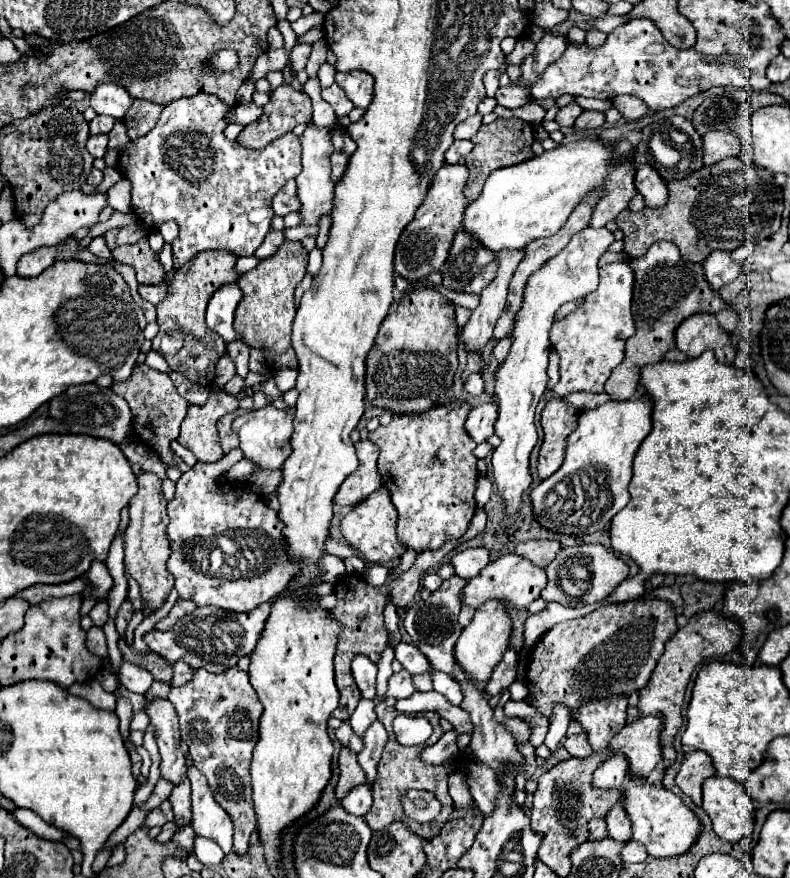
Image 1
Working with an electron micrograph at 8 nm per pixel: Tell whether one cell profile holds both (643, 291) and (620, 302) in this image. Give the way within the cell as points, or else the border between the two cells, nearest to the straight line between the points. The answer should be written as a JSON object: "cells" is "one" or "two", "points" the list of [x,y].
{"cells":"two","points":[[600,266],[612,262],[627,261],[629,267],[632,267],[633,270],[634,285],[631,311],[636,331],[626,342],[625,357]]}

